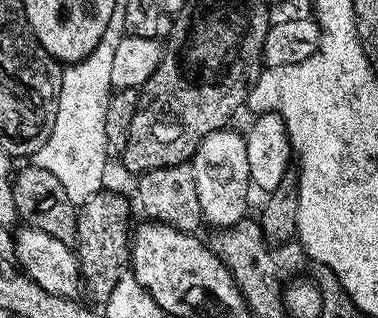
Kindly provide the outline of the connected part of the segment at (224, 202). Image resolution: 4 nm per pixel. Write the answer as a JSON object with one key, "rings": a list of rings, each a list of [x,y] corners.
{"rings":[[[221,130],[211,132],[198,146],[191,158],[194,170],[194,186],[198,186],[198,206],[202,206],[202,214],[213,229],[229,228],[245,219],[248,212],[248,188],[250,189],[250,162],[246,154],[247,139],[236,132]]]}

